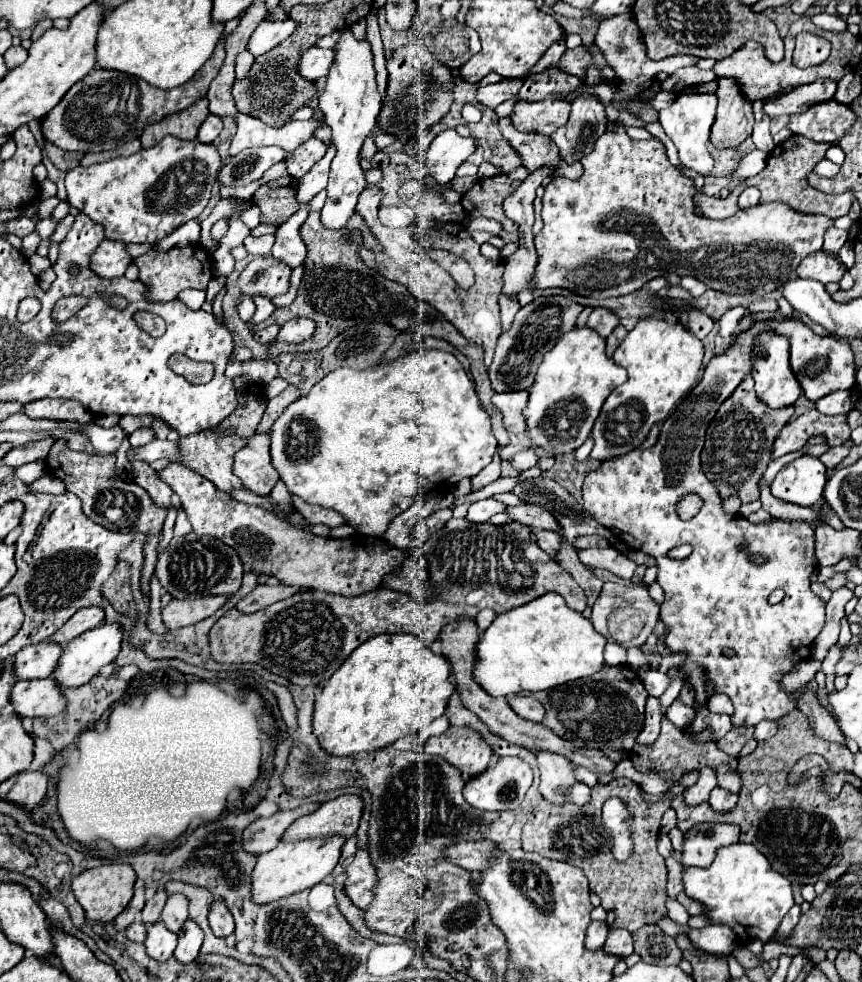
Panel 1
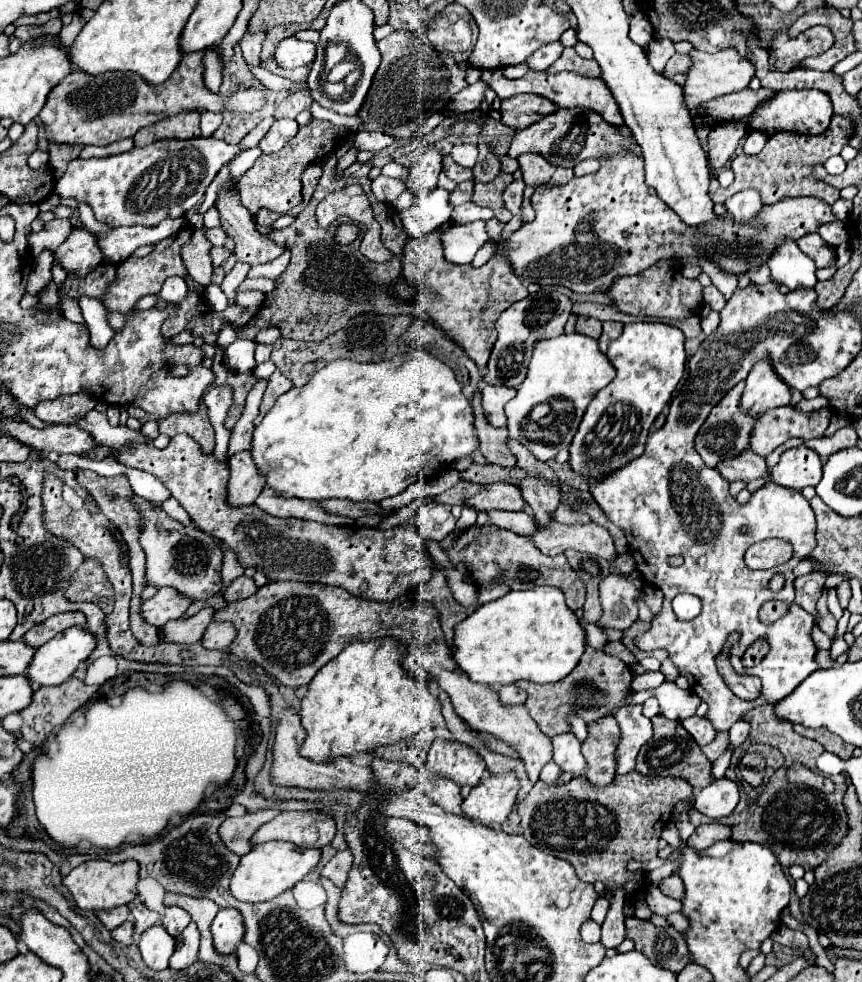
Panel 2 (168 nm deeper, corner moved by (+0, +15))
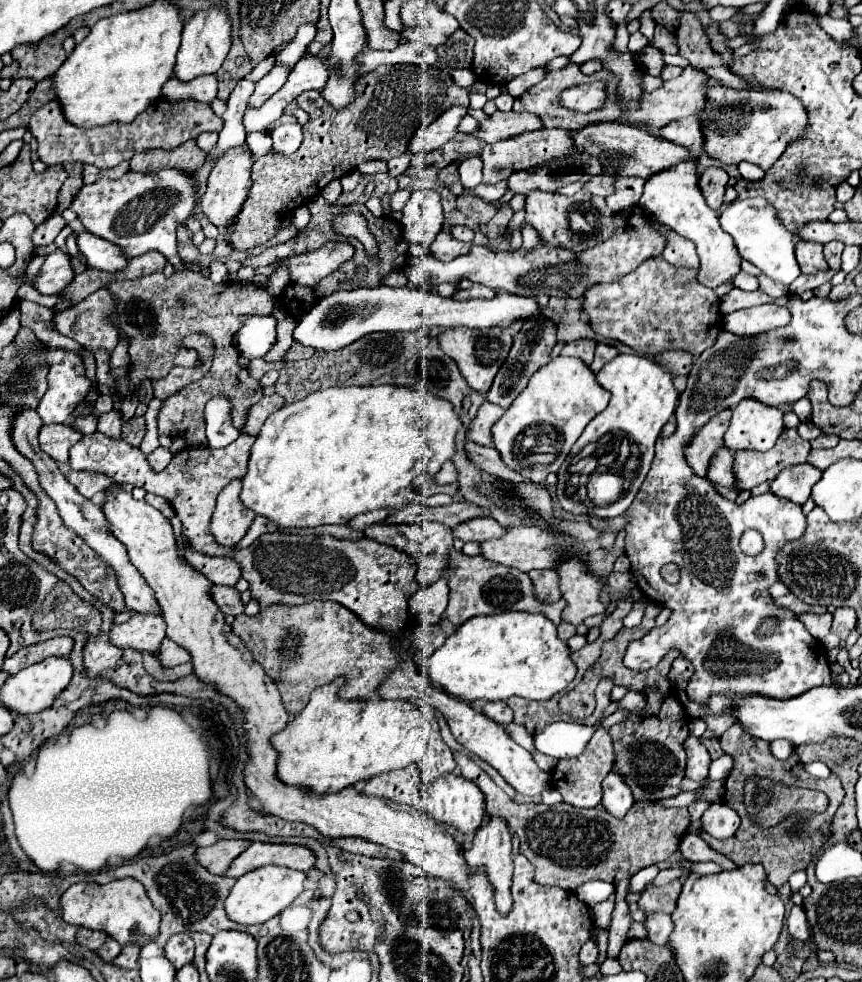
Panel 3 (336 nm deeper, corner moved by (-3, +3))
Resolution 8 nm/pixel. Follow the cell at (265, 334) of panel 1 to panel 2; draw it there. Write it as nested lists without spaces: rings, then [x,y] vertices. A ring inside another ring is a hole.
[[[266,326],[266,328],[262,328],[262,330],[256,334],[256,342],[272,344],[278,336],[280,336],[280,330],[278,330],[276,326]]]

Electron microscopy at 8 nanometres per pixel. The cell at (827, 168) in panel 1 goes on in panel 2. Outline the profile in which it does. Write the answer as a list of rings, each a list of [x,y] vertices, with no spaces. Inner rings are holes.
[[[832,156],[824,162],[824,168],[828,170],[828,174],[842,174],[846,168],[846,162],[842,160],[842,156]]]

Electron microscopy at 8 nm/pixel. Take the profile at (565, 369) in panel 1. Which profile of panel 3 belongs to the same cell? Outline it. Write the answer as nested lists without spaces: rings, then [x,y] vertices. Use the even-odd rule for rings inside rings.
[[[557,356],[553,358],[549,364],[545,364],[543,368],[539,368],[535,372],[535,376],[531,376],[527,388],[515,398],[515,402],[505,410],[505,414],[501,416],[501,420],[495,422],[493,426],[493,446],[495,450],[501,454],[501,460],[515,472],[519,472],[523,478],[531,480],[531,482],[543,482],[547,478],[547,474],[557,472],[563,464],[563,460],[567,458],[571,446],[577,442],[577,438],[581,436],[581,432],[585,430],[585,426],[597,416],[597,412],[603,412],[607,408],[609,402],[609,392],[601,390],[601,386],[595,384],[595,374],[589,370],[587,364],[581,364],[581,360],[573,360],[573,358],[563,358]],[[533,424],[549,424],[543,426],[543,436],[529,436],[529,428]],[[525,440],[531,440],[531,444],[527,446]]]

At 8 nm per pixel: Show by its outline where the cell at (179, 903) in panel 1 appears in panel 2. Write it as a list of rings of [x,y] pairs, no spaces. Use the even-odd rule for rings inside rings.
[[[166,906],[162,924],[172,936],[178,936],[182,932],[182,928],[188,926],[188,922],[190,922],[190,914],[184,908],[180,908],[180,906]]]

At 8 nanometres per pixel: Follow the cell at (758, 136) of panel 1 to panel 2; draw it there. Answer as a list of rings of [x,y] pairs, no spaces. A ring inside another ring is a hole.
[[[762,130],[750,132],[748,138],[746,138],[746,142],[744,142],[744,152],[746,154],[758,154],[764,148],[766,140],[768,140],[768,134],[766,132],[762,132]]]

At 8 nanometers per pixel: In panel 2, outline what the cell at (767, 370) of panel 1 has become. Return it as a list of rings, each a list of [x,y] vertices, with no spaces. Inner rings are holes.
[[[764,356],[750,370],[740,404],[748,414],[762,414],[770,408],[790,404],[790,386],[774,372],[770,356]]]

